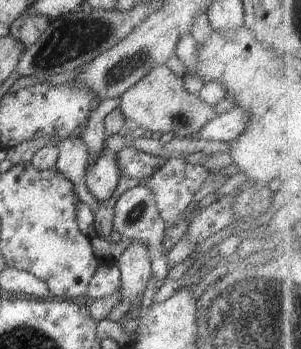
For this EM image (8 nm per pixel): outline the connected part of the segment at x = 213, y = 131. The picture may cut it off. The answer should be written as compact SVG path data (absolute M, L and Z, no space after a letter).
M234 107L225 114L219 114L213 118L208 124L205 124L195 139L209 140L209 142L219 141L228 142L233 141L245 131L251 122L251 114L241 112L243 108Z

